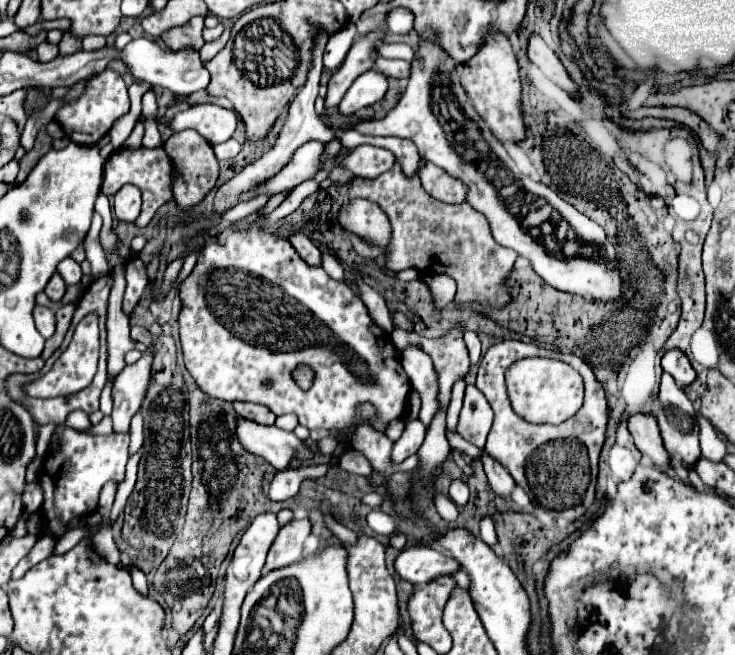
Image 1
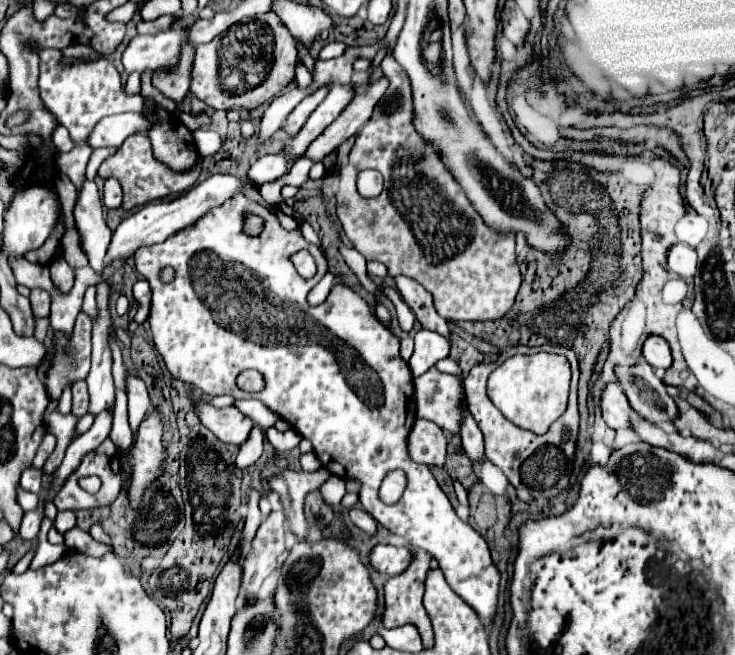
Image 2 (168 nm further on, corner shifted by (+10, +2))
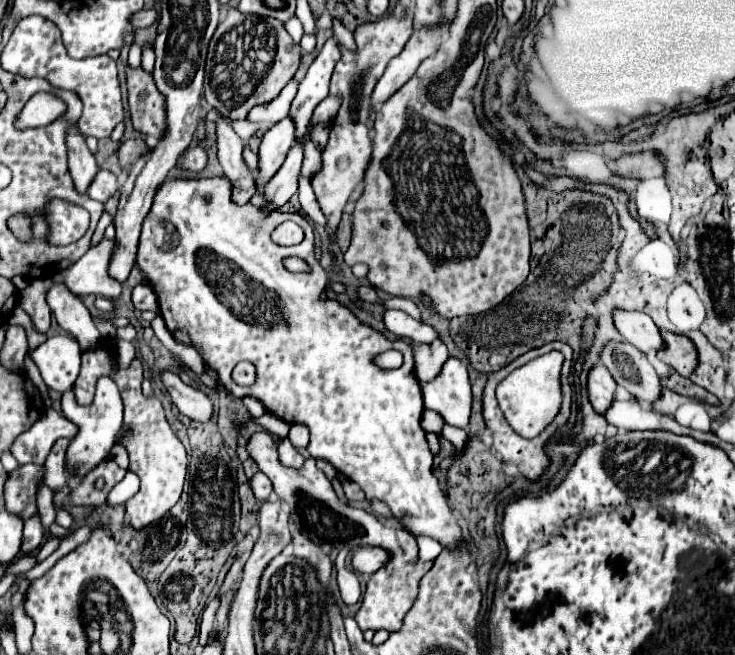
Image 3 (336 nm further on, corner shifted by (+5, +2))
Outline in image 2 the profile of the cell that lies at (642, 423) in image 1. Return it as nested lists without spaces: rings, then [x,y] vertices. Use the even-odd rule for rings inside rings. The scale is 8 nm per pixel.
[[[610,383],[602,393],[602,417],[612,429],[632,429],[630,401],[616,383]]]

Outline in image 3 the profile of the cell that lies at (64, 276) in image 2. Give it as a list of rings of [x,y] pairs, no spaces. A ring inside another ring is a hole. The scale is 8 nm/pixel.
[[[51,285],[47,291],[47,305],[51,307],[57,323],[79,341],[83,351],[99,347],[101,333],[97,331],[91,313],[81,303],[81,299],[77,299],[77,295],[69,295],[65,287]]]

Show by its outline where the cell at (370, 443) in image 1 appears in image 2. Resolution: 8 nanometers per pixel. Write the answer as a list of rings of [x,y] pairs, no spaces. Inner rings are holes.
[[[416,419],[410,437],[408,437],[408,455],[410,459],[424,463],[424,465],[438,465],[444,467],[446,463],[446,449],[448,441],[442,429],[424,419]]]

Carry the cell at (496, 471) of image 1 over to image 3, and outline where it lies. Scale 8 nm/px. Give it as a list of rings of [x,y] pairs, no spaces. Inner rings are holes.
[[[449,357],[441,373],[427,383],[421,383],[425,409],[437,411],[449,425],[465,429],[471,415],[471,381],[465,363]]]

